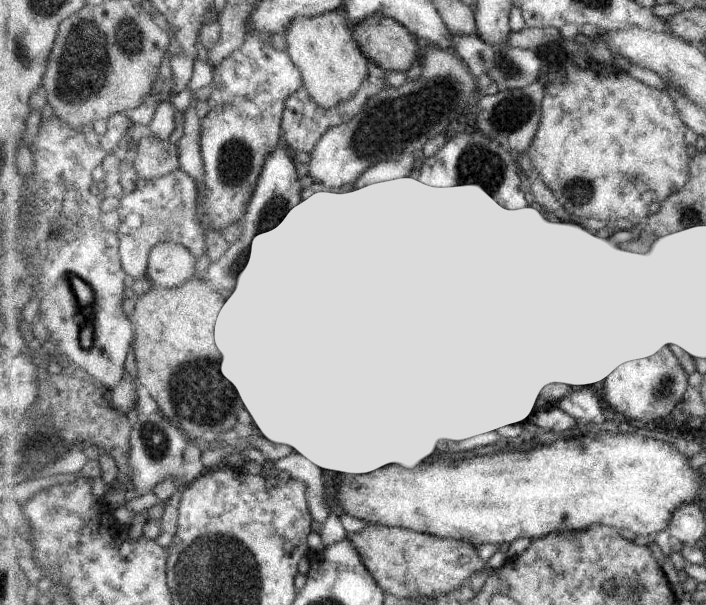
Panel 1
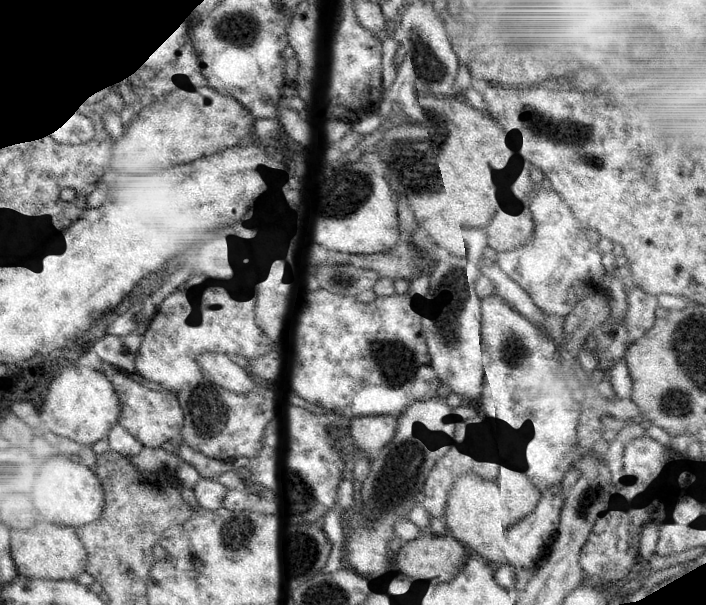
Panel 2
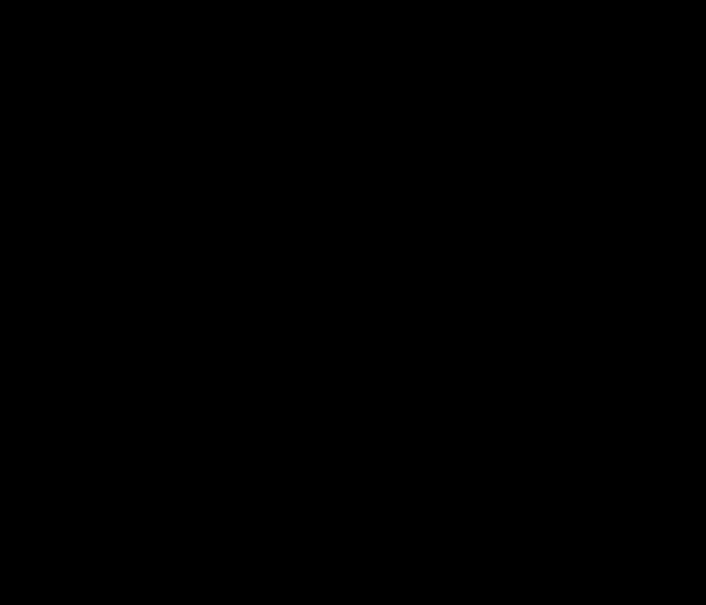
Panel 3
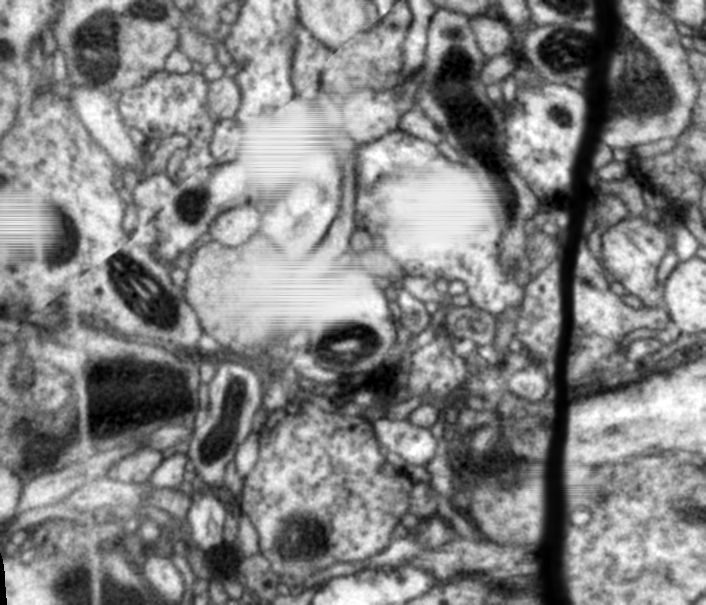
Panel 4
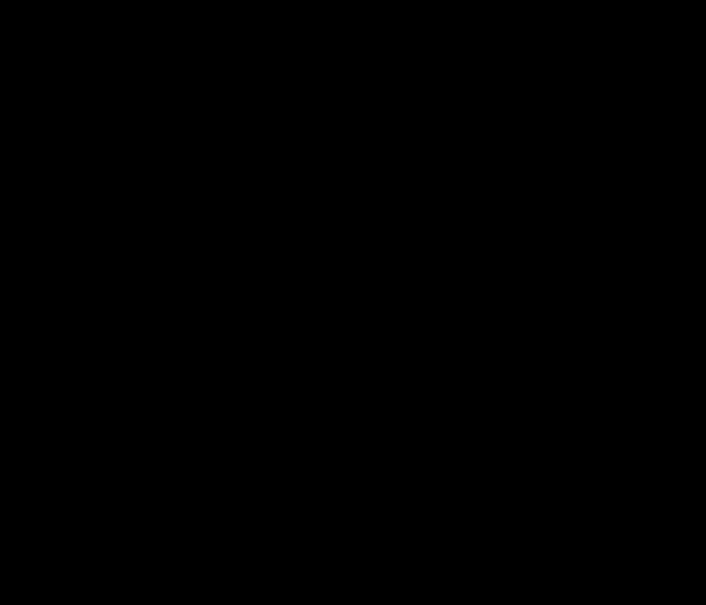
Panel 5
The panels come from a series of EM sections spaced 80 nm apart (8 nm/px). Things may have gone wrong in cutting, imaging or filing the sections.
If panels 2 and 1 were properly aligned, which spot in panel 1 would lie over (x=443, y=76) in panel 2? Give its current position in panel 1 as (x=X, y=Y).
(x=150, y=426)

